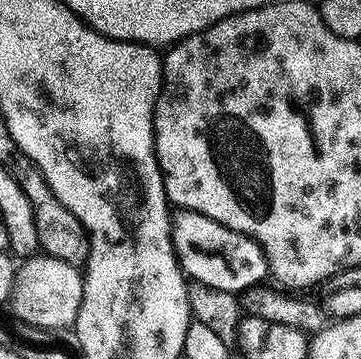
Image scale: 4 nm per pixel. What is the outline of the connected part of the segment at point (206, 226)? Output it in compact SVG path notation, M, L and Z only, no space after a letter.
M179 210L172 215L171 241L180 268L192 281L207 287L241 294L246 288L253 288L268 279L267 259L256 240L243 232L234 232L199 212Z

